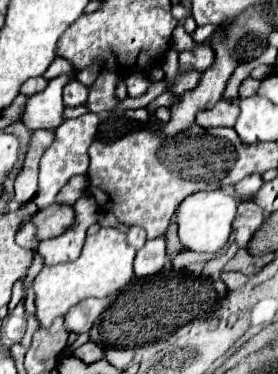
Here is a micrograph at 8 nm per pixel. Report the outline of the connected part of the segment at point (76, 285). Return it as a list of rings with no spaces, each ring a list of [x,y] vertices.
[[[102,227],[94,237],[86,237],[82,255],[76,261],[60,263],[52,267],[44,267],[38,277],[34,279],[34,303],[36,303],[36,317],[42,327],[52,325],[56,317],[64,317],[70,307],[80,303],[88,297],[108,297],[126,289],[132,283],[136,251],[126,243],[126,233],[114,227]]]

